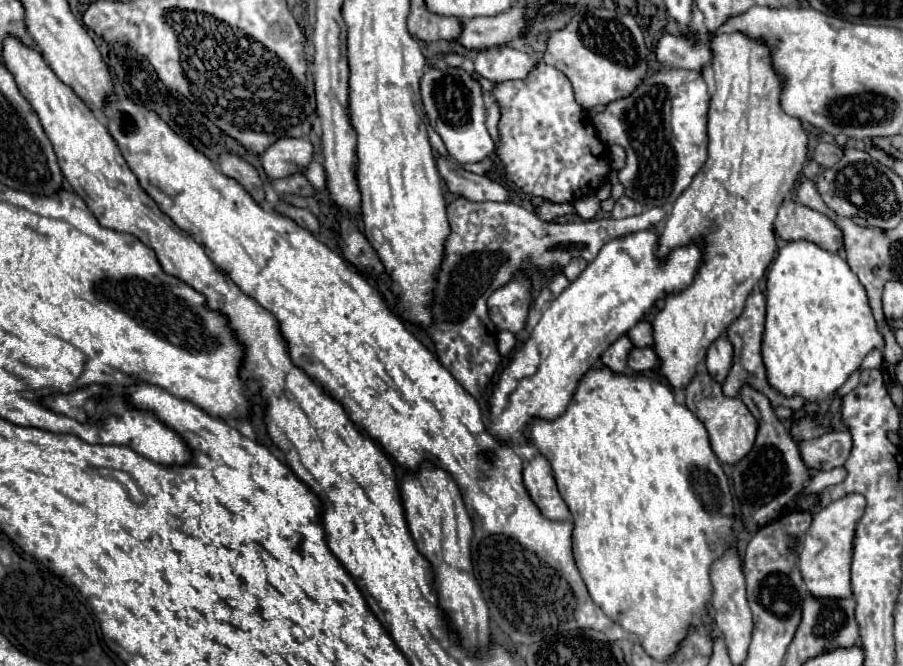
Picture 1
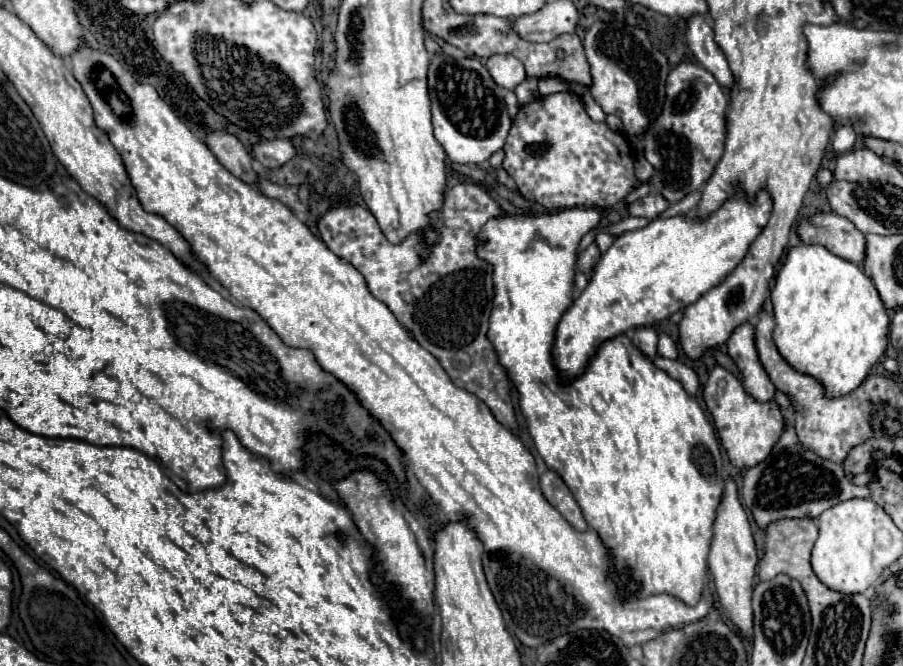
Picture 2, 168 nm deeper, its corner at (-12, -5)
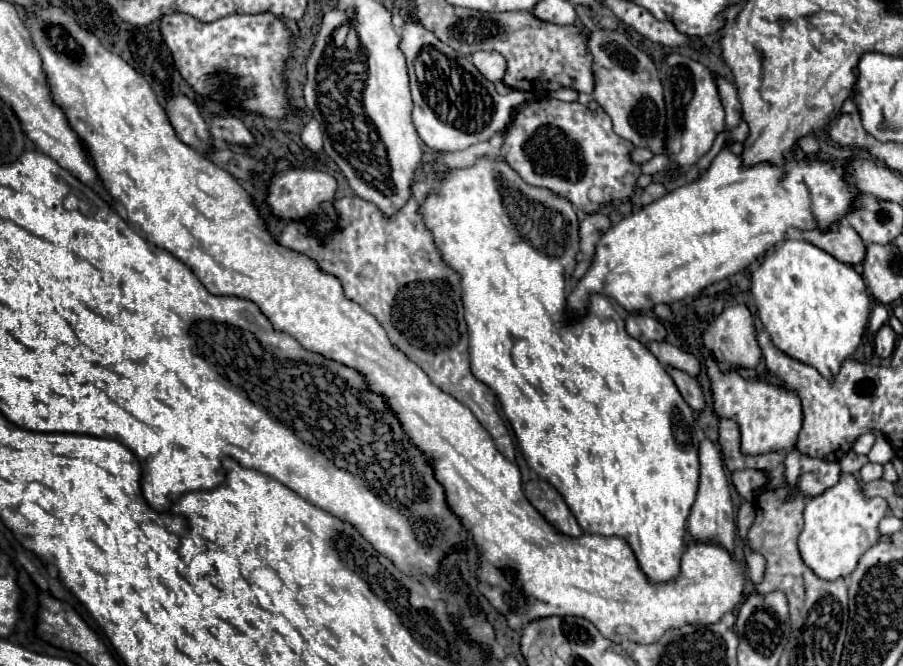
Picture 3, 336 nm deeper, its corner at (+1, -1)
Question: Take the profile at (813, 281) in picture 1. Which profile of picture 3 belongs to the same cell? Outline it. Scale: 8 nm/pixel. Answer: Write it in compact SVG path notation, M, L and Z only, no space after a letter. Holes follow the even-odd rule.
M786 240L764 258L760 268L752 274L752 296L758 306L758 318L768 330L774 346L790 358L814 366L828 380L840 372L842 362L860 346L870 316L870 296L860 274L804 240Z

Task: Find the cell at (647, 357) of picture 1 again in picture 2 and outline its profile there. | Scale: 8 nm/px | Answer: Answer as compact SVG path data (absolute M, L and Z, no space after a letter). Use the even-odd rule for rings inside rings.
M655 358L655 366L659 366L661 370L665 370L671 378L679 380L683 384L683 388L691 396L697 394L697 390L699 390L699 378L697 378L697 374L689 366L685 366L679 360L667 360L667 358Z

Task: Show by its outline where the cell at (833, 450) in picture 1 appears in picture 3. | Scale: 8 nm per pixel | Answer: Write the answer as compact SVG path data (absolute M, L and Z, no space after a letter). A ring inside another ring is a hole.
M850 450L850 452L846 452L846 456L840 460L840 468L842 468L844 474L856 474L866 462L868 462L868 456L856 454L854 450Z

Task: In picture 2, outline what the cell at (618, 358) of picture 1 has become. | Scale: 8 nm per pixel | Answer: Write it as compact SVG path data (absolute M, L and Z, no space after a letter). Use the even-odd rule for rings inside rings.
M635 328L629 332L633 344L649 358L657 354L657 330L655 328Z

